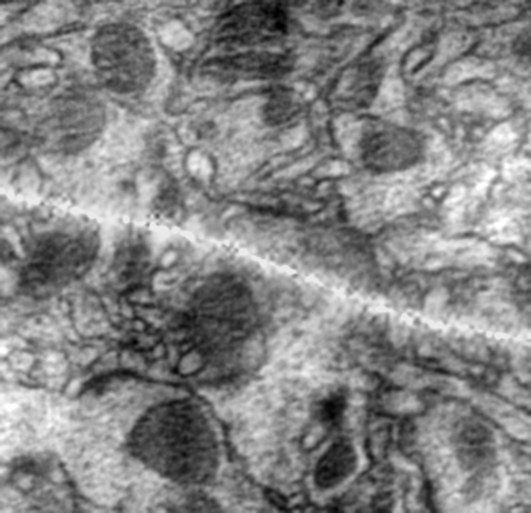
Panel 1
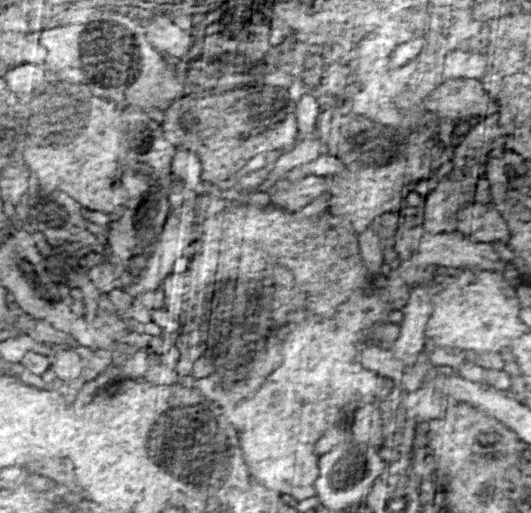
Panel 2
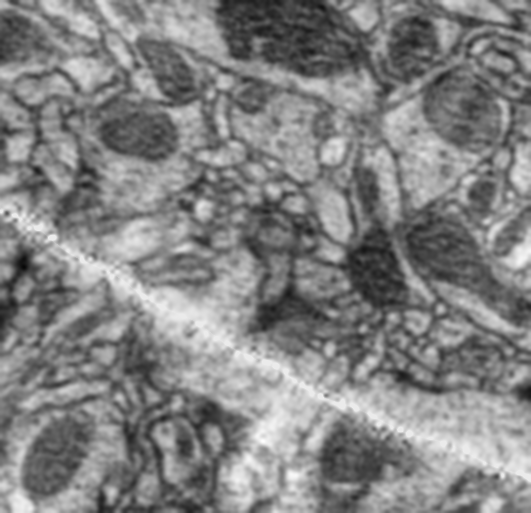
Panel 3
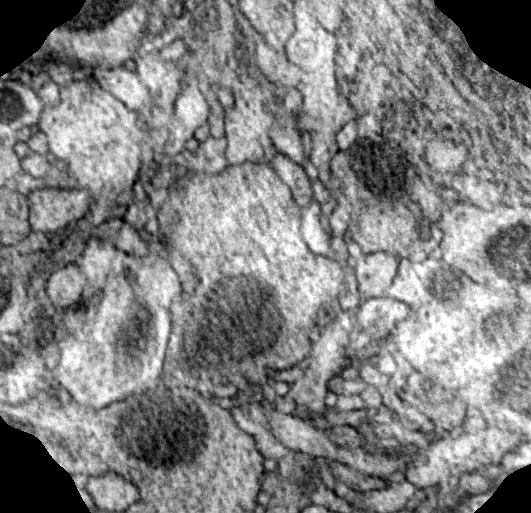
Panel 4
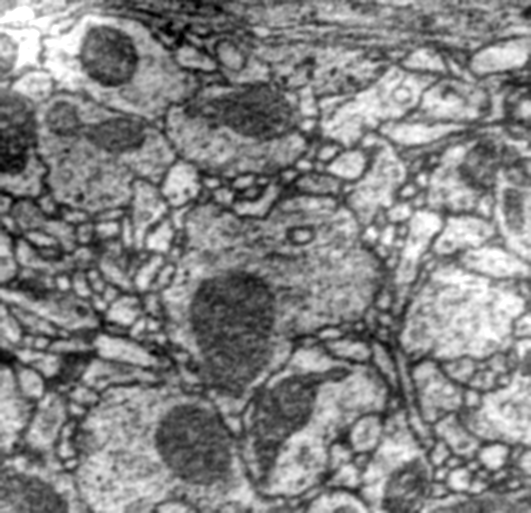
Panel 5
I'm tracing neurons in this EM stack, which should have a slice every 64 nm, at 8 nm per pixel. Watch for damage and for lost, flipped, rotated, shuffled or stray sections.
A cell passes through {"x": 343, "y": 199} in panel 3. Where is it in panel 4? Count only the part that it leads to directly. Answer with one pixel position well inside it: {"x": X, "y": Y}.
{"x": 309, "y": 390}

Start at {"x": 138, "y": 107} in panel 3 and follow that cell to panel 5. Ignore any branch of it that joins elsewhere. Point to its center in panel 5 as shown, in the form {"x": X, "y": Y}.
{"x": 378, "y": 189}

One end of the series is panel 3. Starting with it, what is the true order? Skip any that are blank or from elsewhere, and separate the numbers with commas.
3, 1, 2, 4, 5

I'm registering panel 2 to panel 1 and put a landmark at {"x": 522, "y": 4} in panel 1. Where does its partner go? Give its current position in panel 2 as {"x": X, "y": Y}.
{"x": 508, "y": 0}

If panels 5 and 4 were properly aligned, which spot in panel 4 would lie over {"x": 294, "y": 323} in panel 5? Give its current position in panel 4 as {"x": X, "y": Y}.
{"x": 195, "y": 275}

